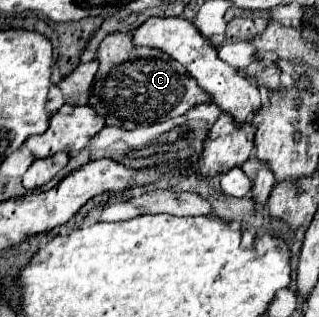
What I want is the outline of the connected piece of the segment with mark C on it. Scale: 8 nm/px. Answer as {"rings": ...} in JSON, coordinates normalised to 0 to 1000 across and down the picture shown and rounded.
{"rings":[[[401,101],[332,114],[307,151],[307,196],[313,215],[282,284],[276,334],[288,334],[301,360],[332,379],[332,397],[382,397],[414,410],[483,385],[514,385],[545,366],[571,366],[602,334],[652,315],[652,297],[621,278],[614,252],[596,246],[571,202],[502,158],[420,145],[414,107]]]}

